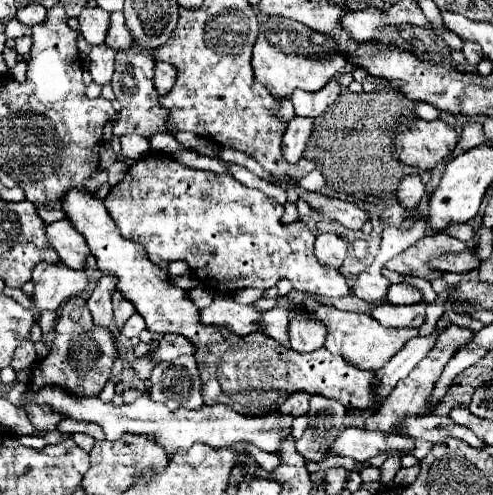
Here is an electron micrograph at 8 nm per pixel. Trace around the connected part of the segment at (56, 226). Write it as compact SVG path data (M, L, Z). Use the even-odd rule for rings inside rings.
M69 219L47 225L47 239L55 247L61 262L75 270L87 267L86 260L91 251L87 247L85 237L73 227Z

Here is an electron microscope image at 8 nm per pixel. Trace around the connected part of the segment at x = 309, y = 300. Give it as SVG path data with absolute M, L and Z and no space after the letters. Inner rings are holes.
M311 295L305 297L303 305L309 309L309 313L317 315L325 327L327 327L327 337L325 337L325 349L329 349L335 355L341 355L347 359L351 365L357 369L367 369L367 371L377 371L381 369L405 343L407 339L417 337L417 329L405 329L405 327L383 327L379 321L375 321L371 315L361 315L361 313L349 313L335 309L331 305L321 305L315 301Z

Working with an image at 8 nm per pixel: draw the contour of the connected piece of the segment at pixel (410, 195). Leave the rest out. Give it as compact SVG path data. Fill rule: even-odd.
M409 175L405 177L399 187L397 187L397 203L407 211L407 213L413 213L419 203L421 203L421 197L425 195L425 185L421 183L419 175Z

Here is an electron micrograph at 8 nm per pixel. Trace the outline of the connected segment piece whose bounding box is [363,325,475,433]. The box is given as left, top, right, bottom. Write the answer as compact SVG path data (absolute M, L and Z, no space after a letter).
M449 325L441 335L439 335L439 341L435 343L435 347L427 353L427 357L423 357L419 361L419 365L409 373L409 377L401 379L397 383L397 387L387 395L387 399L383 401L379 413L373 413L371 417L365 419L365 429L379 429L383 433L395 433L395 421L399 421L399 417L405 417L405 415L425 415L427 413L427 397L435 385L435 381L439 379L443 367L447 365L447 361L453 357L453 353L465 345L467 341L471 341L475 333L473 331L467 331L467 329L461 329L457 325Z

